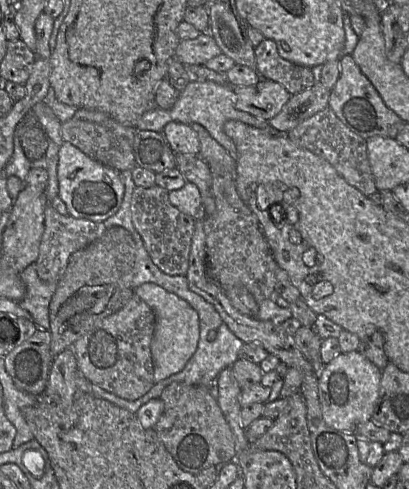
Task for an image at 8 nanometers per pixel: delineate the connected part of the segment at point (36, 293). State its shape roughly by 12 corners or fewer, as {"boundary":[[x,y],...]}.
{"boundary":[[34,263],[19,276],[19,305],[38,329],[49,331],[49,303],[57,283],[42,281]]}

